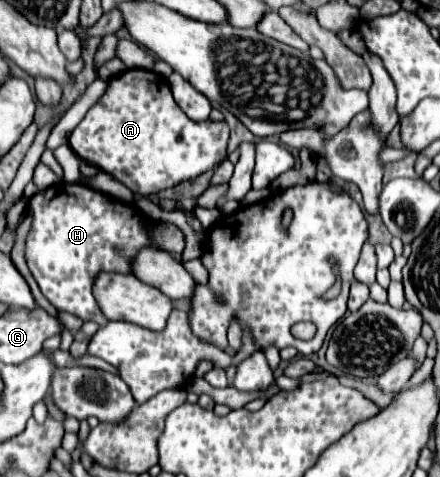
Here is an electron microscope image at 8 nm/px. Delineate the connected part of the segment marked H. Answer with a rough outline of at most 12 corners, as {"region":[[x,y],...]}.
{"region":[[80,183],[28,207],[26,261],[44,297],[106,325],[98,271],[156,245],[134,207]]}

